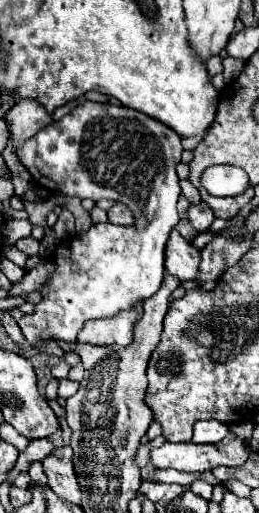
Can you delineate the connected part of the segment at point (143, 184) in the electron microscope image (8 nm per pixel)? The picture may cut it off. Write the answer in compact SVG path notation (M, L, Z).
M89 100L79 102L79 106L71 114L39 130L31 140L23 144L23 148L17 150L17 158L29 170L35 184L67 196L93 200L107 198L123 202L131 208L135 216L133 226L113 225L109 222L93 224L85 234L75 234L59 242L59 246L51 254L55 270L51 278L39 288L43 300L35 304L33 314L23 316L17 322L25 340L31 346L39 346L47 340L75 342L79 330L87 320L113 318L113 314L119 314L121 310L131 310L137 302L147 300L161 288L165 274L165 244L169 240L169 232L179 222L175 204L181 188L175 166L181 162L181 152L181 136L159 120L133 108L99 104Z

